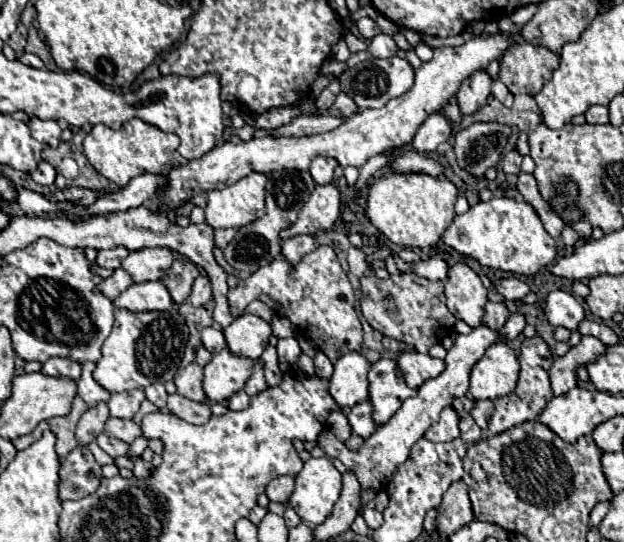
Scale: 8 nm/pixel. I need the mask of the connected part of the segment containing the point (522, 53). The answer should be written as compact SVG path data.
M516 42L502 56L498 80L502 80L512 94L524 92L534 96L550 80L558 64L560 56L556 52L530 42Z

